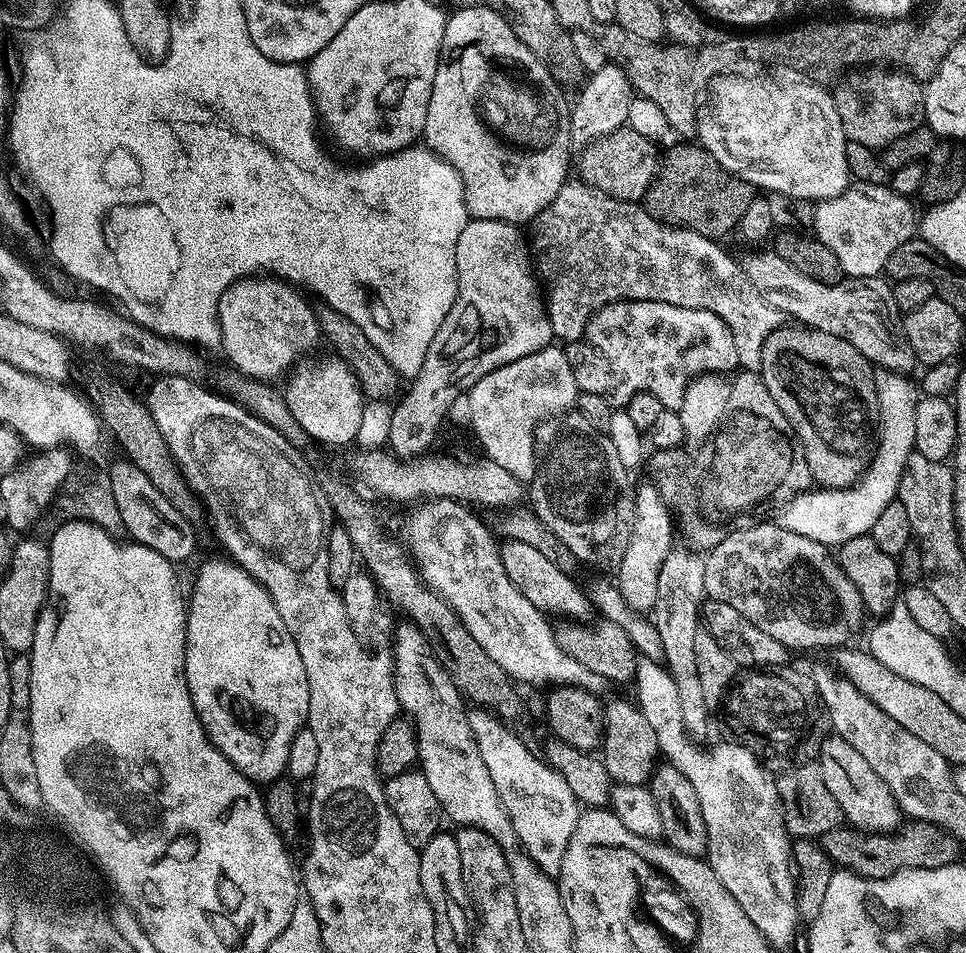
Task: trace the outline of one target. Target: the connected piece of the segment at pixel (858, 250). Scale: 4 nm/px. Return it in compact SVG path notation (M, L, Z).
M853 183L837 196L815 201L811 231L842 262L845 277L880 276L894 250L913 239L918 228L918 212L909 197L891 186Z

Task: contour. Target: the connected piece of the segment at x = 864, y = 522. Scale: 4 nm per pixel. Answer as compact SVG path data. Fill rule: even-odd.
M883 366L875 369L880 423L882 425L882 446L877 447L872 465L859 481L843 490L815 490L796 496L778 516L783 528L794 530L804 538L825 546L839 546L850 542L850 538L867 536L871 533L874 521L882 515L882 510L897 499L896 491L908 455L914 451L914 414L921 393L907 380L905 373Z

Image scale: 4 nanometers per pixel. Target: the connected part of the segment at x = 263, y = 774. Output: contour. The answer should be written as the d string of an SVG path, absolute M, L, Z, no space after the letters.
M231 559L208 560L200 568L196 576L196 585L190 588L190 599L187 601L188 609L188 633L186 634L186 646L184 647L184 673L188 689L194 702L194 710L206 730L212 745L221 752L230 763L232 763L243 776L260 786L267 786L274 780L279 780L285 775L284 767L292 756L292 743L296 740L296 731L305 727L308 718L308 707L310 706L310 690L306 682L306 669L302 667L302 658L298 654L298 646L294 646L294 638L278 618L278 610L274 606L272 596L258 581L253 578L245 568L233 562Z

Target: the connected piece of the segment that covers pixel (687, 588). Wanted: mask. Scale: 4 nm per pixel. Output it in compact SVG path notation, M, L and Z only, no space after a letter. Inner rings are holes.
M673 550L667 556L662 570L659 571L658 598L652 611L652 621L664 645L665 665L673 678L682 676L682 682L684 682L684 674L690 672L688 676L692 676L692 670L697 666L697 663L694 661L694 638L700 631L700 605L706 596L704 559L697 553L688 552Z

